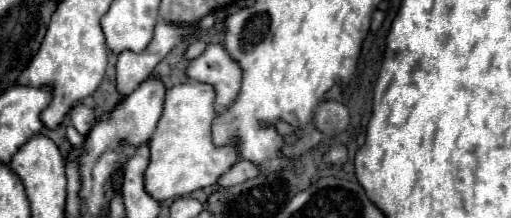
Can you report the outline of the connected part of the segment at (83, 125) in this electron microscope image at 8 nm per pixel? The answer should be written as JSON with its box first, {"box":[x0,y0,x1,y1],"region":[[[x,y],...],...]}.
{"box":[69,104,95,136],"region":[[[77,104],[71,112],[69,112],[69,118],[71,118],[71,124],[77,128],[77,132],[81,132],[83,136],[91,130],[91,126],[95,124],[95,114],[89,106],[85,104]]]}

